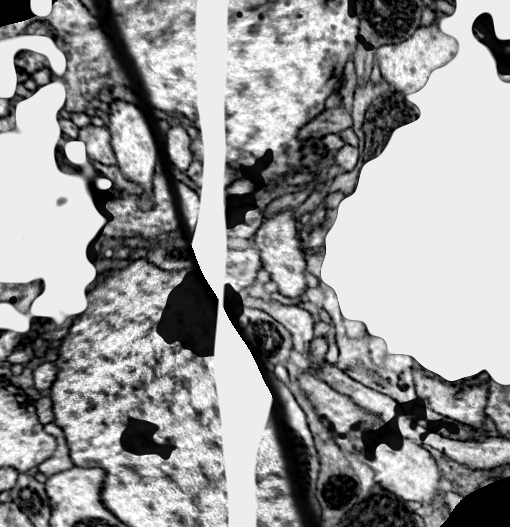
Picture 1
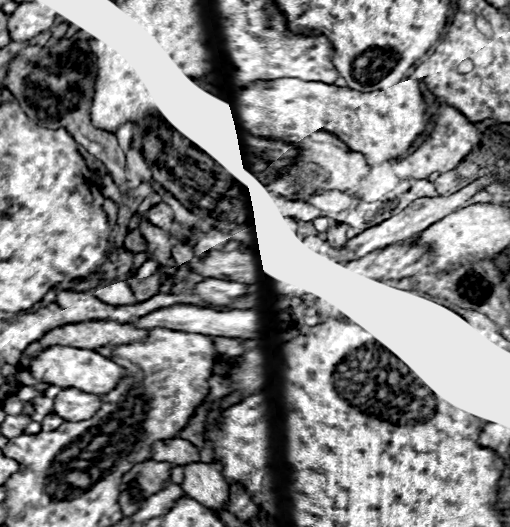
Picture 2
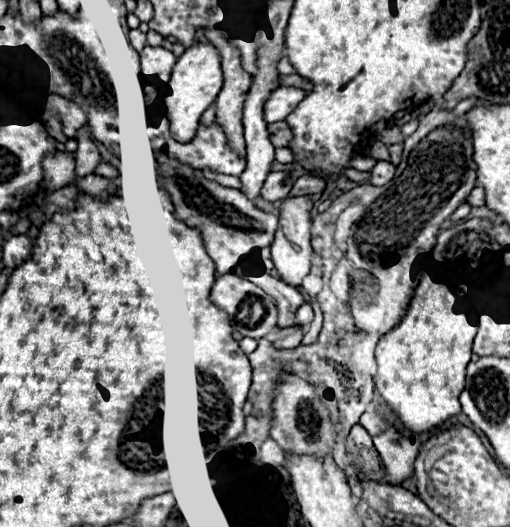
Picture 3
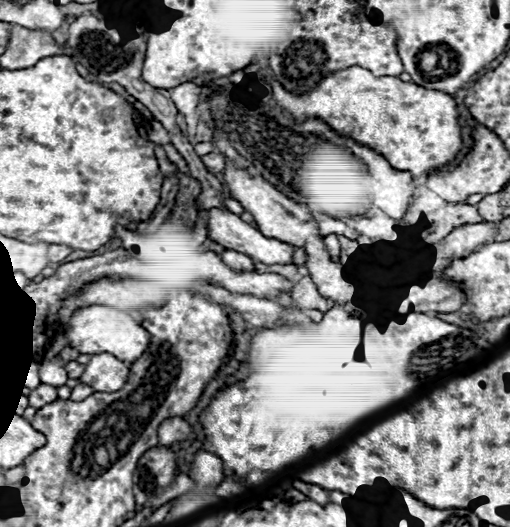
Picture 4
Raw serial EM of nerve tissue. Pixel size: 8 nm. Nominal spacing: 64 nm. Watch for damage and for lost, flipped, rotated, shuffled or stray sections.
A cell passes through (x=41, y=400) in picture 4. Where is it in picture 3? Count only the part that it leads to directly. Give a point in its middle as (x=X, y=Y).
(x=144, y=10)

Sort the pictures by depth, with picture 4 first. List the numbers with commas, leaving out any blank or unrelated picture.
4, 2, 1, 3

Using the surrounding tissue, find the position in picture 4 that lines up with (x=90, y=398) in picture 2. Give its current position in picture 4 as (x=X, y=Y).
(x=122, y=368)

